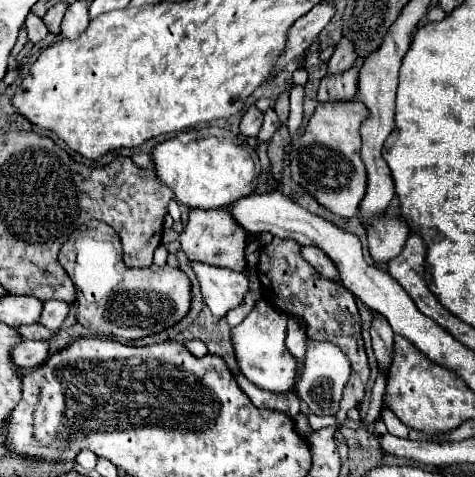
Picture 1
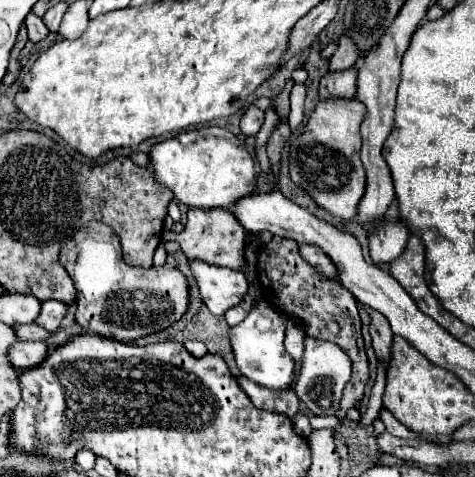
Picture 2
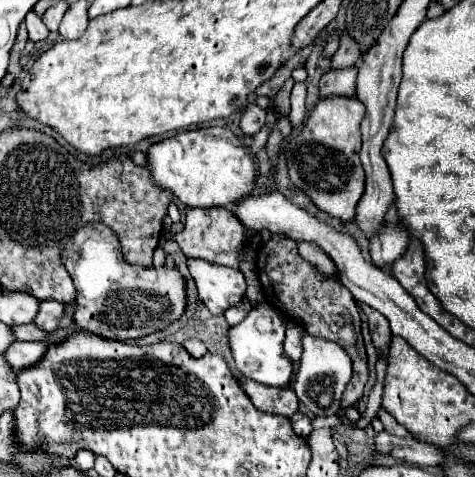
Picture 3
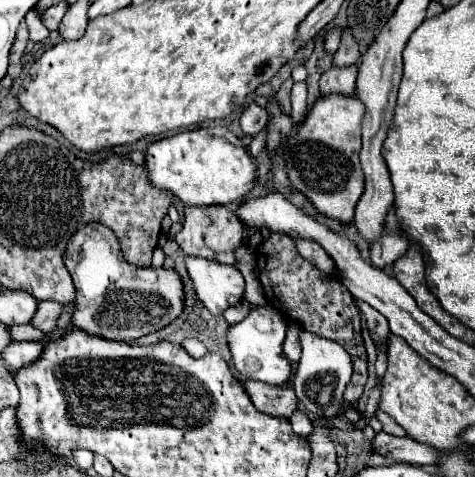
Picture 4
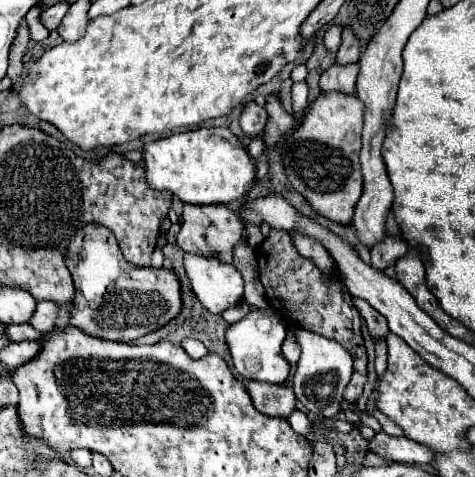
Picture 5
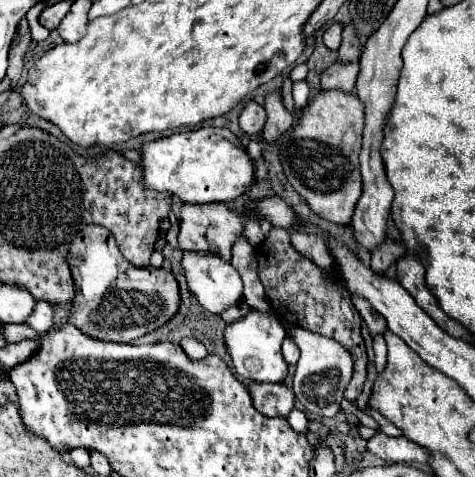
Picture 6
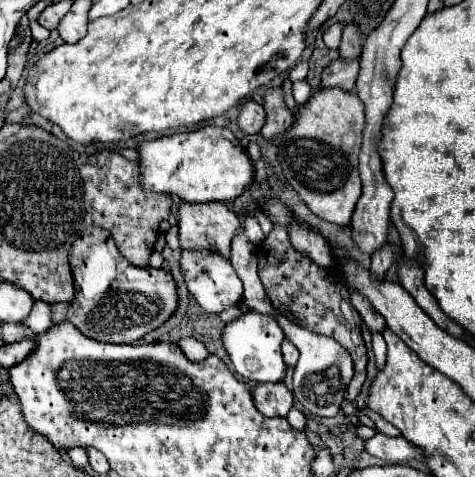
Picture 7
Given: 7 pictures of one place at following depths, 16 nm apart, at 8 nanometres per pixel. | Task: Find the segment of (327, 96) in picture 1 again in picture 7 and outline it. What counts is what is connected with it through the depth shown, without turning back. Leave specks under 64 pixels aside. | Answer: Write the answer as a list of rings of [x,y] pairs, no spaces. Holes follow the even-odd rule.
[[[338,58],[328,68],[324,68],[322,86],[330,86],[330,88],[336,86],[342,90],[352,90],[356,84],[358,72],[360,72],[360,58],[356,60]]]

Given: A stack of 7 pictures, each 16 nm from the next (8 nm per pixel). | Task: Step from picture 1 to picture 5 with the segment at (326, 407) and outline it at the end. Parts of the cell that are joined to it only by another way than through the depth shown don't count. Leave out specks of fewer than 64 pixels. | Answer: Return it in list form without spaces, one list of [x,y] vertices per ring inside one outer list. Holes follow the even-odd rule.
[[[294,328],[294,338],[302,350],[294,374],[294,394],[308,412],[324,418],[334,418],[340,412],[342,394],[352,378],[352,356],[340,344],[336,344],[336,340],[328,340],[304,328]]]

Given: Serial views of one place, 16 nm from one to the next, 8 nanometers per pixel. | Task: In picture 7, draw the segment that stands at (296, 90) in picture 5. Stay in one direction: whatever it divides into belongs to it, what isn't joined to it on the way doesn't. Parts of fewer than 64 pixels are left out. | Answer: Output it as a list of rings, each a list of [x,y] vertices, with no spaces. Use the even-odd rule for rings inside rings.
[[[298,80],[298,82],[294,82],[294,84],[292,84],[292,90],[294,90],[294,98],[296,98],[296,104],[298,104],[298,106],[304,104],[304,102],[308,100],[308,96],[310,96],[310,84],[308,84],[308,80]]]

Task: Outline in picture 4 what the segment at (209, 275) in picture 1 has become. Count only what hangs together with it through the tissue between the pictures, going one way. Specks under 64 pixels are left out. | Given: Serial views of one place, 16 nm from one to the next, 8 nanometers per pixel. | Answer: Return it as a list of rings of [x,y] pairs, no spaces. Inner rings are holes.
[[[186,256],[186,270],[198,300],[212,312],[222,314],[244,296],[244,278],[234,266],[200,256]]]

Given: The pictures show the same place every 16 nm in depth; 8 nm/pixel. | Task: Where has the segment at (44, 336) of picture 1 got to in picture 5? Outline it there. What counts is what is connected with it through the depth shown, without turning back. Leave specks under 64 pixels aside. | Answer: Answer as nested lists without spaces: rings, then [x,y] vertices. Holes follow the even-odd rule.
[[[8,324],[6,326],[6,336],[12,342],[18,342],[18,340],[40,340],[42,338],[42,334],[32,330],[32,328],[28,328],[28,324],[20,324],[20,326]]]

